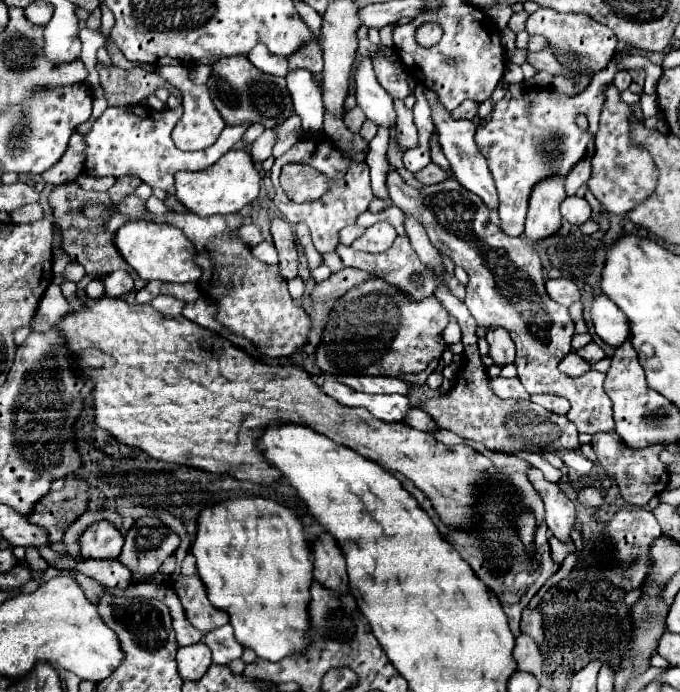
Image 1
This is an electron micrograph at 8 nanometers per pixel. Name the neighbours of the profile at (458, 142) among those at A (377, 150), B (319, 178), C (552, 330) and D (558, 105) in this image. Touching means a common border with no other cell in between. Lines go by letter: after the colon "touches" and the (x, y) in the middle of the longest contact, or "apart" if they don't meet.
A: apart
B: apart
C: touches (472, 193)
D: touches (488, 167)

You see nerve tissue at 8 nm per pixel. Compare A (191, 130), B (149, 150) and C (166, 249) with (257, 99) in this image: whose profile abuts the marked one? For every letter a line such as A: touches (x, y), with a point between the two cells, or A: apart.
A: touches (214, 104)
B: touches (238, 124)
C: apart

